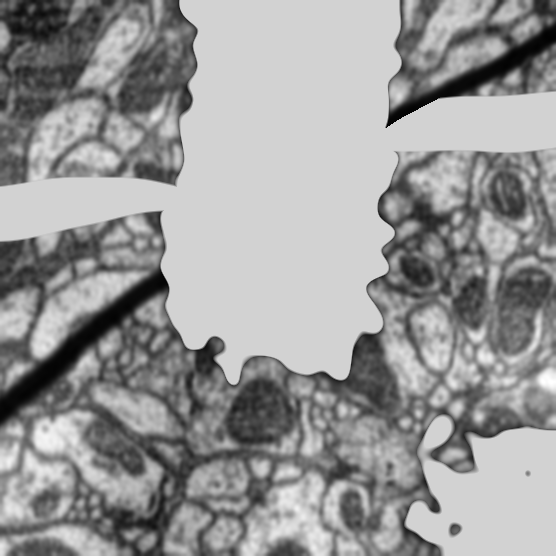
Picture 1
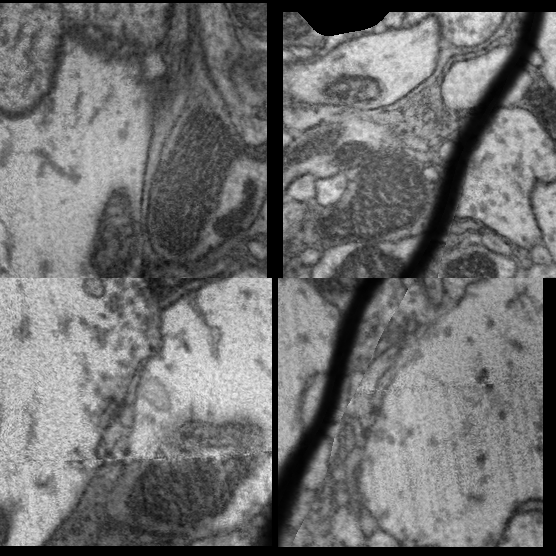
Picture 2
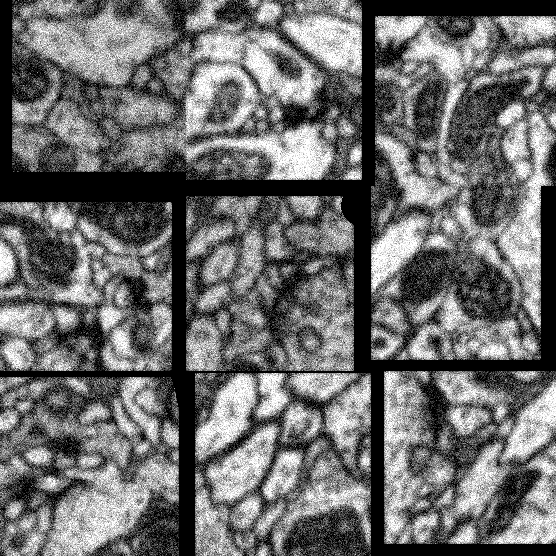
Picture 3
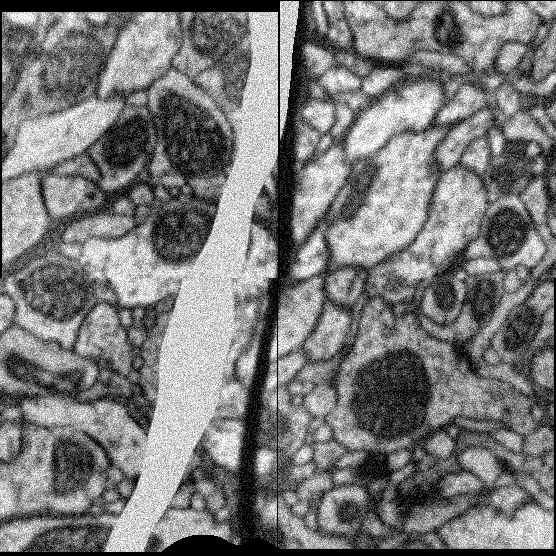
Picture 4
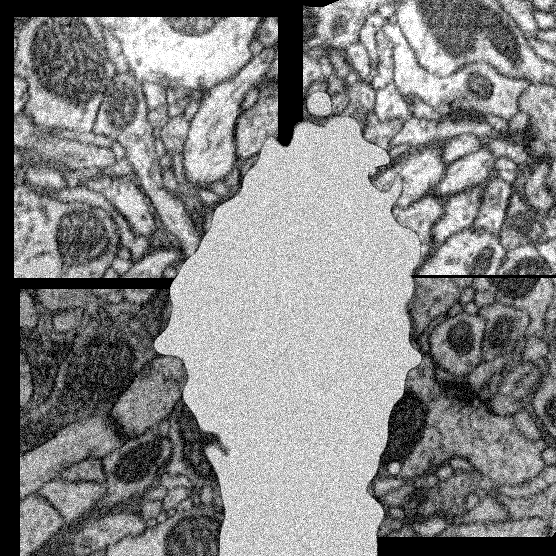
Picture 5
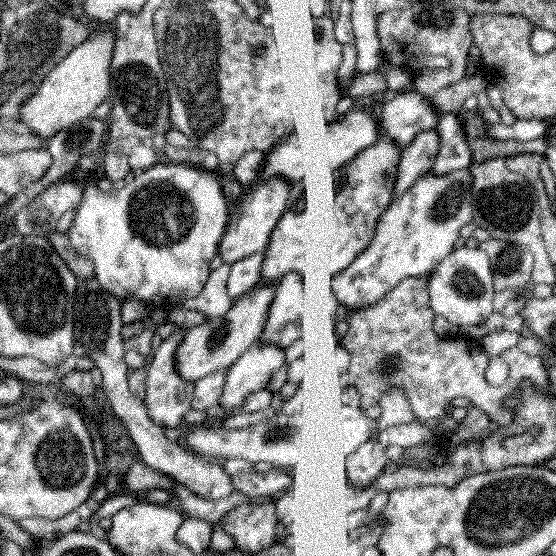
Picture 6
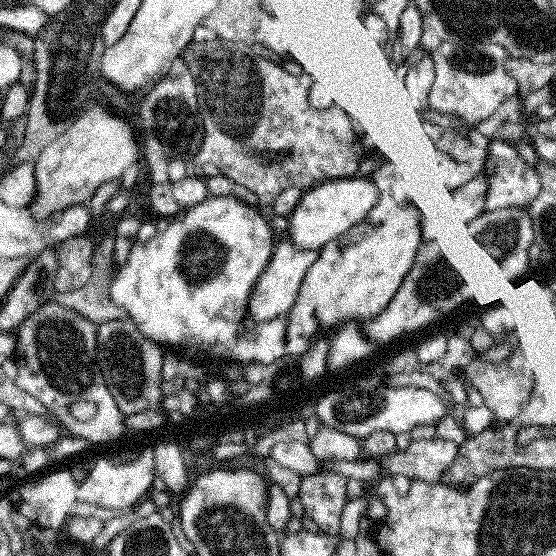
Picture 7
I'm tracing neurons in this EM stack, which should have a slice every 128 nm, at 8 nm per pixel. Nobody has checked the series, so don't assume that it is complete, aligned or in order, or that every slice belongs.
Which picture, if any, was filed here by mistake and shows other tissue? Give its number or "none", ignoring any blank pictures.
2

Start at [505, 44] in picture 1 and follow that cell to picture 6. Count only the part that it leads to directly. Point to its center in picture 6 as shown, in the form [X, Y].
[340, 217]

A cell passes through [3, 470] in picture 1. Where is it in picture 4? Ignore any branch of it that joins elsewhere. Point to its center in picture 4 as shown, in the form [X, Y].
[128, 445]

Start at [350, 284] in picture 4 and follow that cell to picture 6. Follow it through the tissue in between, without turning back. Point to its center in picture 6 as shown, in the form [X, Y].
[291, 315]

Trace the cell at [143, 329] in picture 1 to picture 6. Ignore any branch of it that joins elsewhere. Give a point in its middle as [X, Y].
[136, 328]

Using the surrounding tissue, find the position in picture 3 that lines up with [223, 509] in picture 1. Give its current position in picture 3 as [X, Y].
[14, 351]

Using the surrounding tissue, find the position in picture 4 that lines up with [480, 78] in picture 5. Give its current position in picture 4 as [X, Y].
[446, 30]

